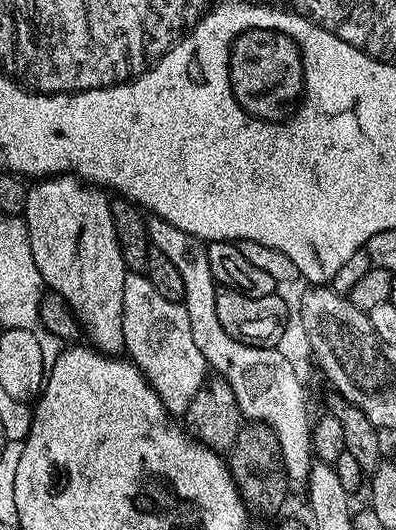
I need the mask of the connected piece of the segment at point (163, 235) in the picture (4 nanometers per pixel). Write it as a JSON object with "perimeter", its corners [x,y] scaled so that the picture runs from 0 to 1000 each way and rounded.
{"perimeter":[[[389,406],[374,408],[369,421],[371,445],[386,468],[427,481],[427,491],[457,517],[457,534],[467,534],[460,574],[475,589],[480,623],[487,625],[500,660],[523,679],[525,691],[551,709],[566,711],[578,730],[588,730],[588,745],[598,745],[598,768],[616,789],[626,796],[657,794],[699,821],[705,866],[725,891],[727,909],[773,909],[790,875],[790,789],[775,774],[775,734],[742,685],[720,668],[702,666],[702,657],[654,658],[644,651],[621,651],[581,636],[568,617],[558,617],[558,602],[548,602],[548,532],[528,504],[528,481],[515,457],[477,443],[477,436],[457,436],[457,428],[437,428],[437,421]]]}

